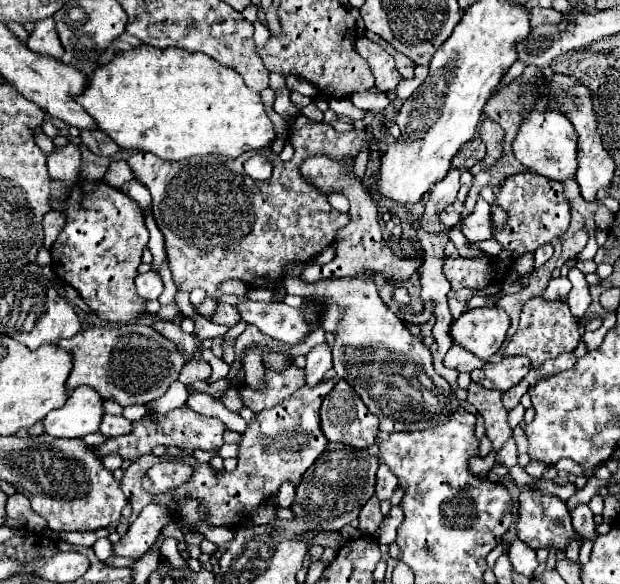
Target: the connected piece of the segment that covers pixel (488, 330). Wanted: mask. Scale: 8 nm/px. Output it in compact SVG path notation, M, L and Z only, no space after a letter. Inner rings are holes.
M476 308L464 312L452 324L450 334L456 344L488 362L490 356L494 356L506 340L508 326L510 318L502 308Z

